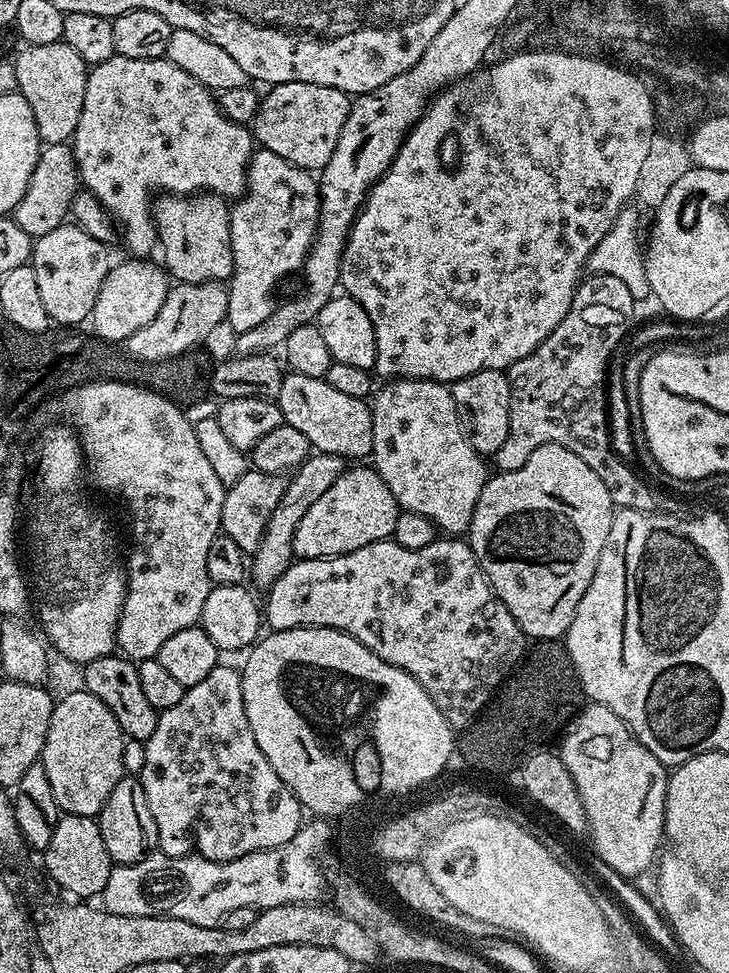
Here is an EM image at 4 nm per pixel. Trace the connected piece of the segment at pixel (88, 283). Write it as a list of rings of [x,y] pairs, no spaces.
[[[59,224],[50,234],[35,237],[32,246],[31,266],[38,278],[38,291],[49,321],[56,326],[80,326],[91,317],[94,298],[98,298],[102,282],[110,267],[109,245],[90,238],[77,224]]]

